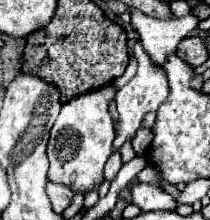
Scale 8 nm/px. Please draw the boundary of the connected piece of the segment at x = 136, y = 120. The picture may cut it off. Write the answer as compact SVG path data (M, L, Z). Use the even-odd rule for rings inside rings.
M135 43L133 47L133 55L139 63L137 67L137 73L135 77L117 91L117 97L115 97L115 105L117 105L117 111L119 111L119 123L117 123L117 137L115 137L115 151L121 149L121 145L135 135L135 131L141 127L141 121L145 117L145 113L149 111L157 111L157 107L167 99L169 95L169 81L167 81L167 73L161 65L153 63L153 59L147 55L147 51L143 49L141 43Z

